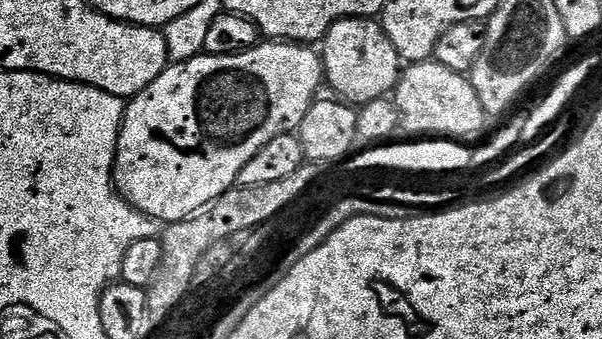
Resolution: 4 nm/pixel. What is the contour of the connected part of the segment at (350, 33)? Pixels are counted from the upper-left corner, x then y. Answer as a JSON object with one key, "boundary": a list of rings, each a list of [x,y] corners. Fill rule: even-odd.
{"boundary":[[[346,18],[335,22],[320,41],[319,55],[328,87],[330,84],[342,101],[353,106],[389,96],[403,71],[401,55],[391,46],[391,38],[387,38],[384,28],[373,18]]]}

